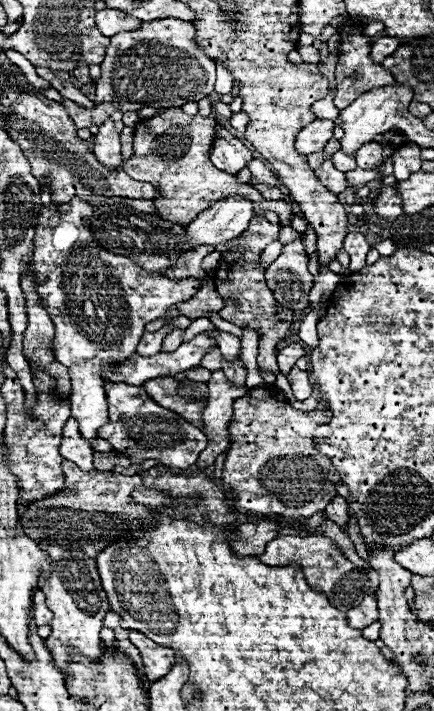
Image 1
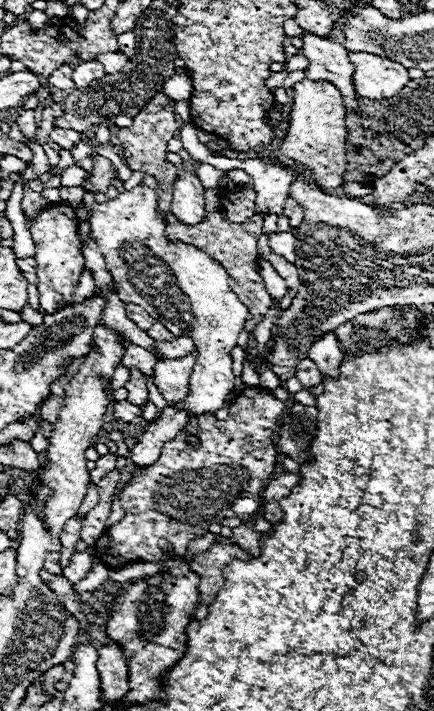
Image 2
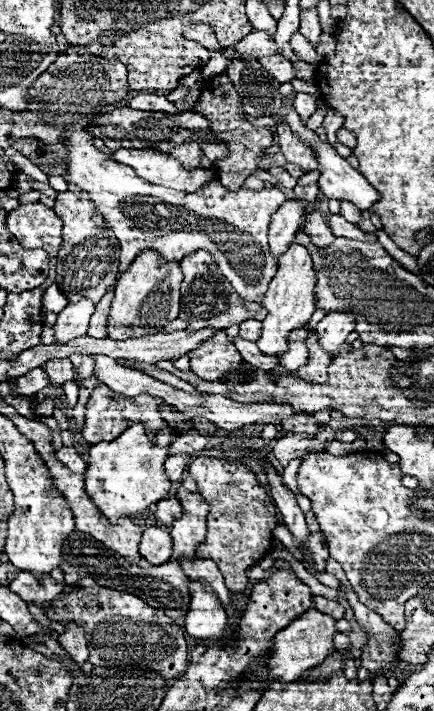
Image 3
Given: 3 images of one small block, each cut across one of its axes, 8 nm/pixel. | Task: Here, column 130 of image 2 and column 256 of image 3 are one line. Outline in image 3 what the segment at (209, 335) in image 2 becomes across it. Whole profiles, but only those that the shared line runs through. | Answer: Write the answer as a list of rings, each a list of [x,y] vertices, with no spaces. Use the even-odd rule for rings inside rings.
[[[64,132],[62,144],[68,148],[68,182],[80,186],[90,194],[96,204],[96,210],[104,214],[104,220],[110,224],[110,230],[120,240],[120,272],[126,272],[128,266],[142,250],[156,250],[166,260],[182,260],[184,256],[206,248],[214,260],[218,262],[220,272],[230,280],[234,290],[248,302],[260,302],[268,290],[272,276],[276,276],[278,262],[268,248],[268,226],[270,216],[276,208],[286,200],[286,194],[280,188],[262,188],[262,190],[248,190],[240,188],[238,192],[226,190],[218,180],[212,180],[200,192],[176,192],[166,186],[156,186],[146,182],[144,178],[136,176],[132,168],[112,160],[112,156],[104,156],[106,152],[94,148],[92,136],[88,132]]]

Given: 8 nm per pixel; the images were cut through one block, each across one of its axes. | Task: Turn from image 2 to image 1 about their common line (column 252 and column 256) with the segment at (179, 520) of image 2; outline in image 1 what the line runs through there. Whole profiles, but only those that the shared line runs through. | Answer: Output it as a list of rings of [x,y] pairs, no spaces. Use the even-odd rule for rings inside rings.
[[[258,386],[234,402],[234,420],[230,426],[232,448],[224,460],[222,482],[228,492],[236,492],[234,508],[240,514],[284,516],[288,520],[306,520],[322,512],[338,494],[338,472],[330,460],[316,452],[314,430],[328,424],[332,412],[316,408],[302,412],[292,408],[286,396],[272,386]]]

